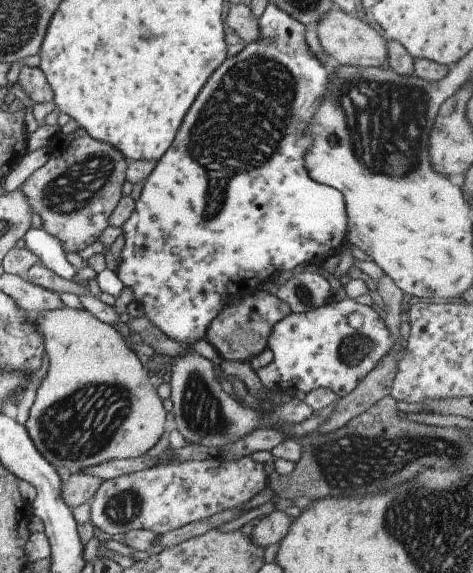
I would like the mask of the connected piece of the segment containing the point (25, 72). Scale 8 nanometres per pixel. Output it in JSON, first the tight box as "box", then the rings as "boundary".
{"box":[17,65,53,103],"boundary":[[[22,65],[17,76],[18,95],[26,102],[42,103],[53,101],[53,91],[48,85],[46,76],[37,68]]]}

